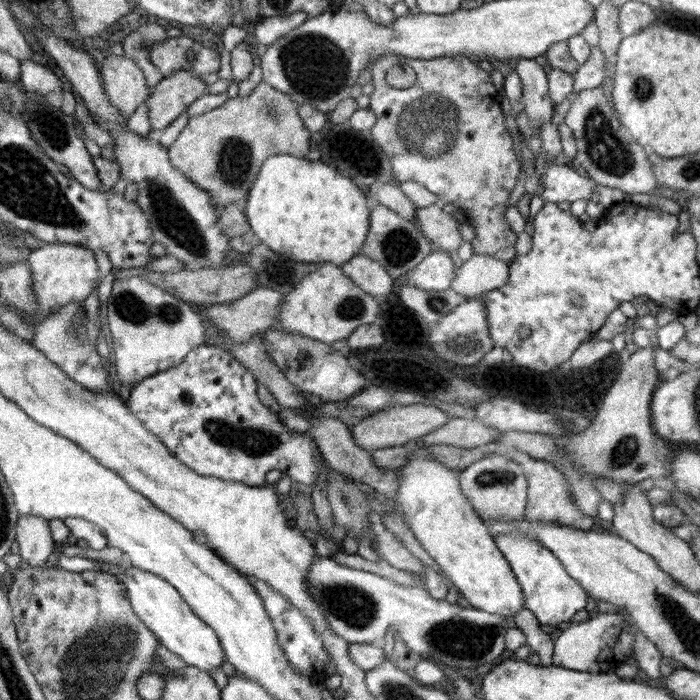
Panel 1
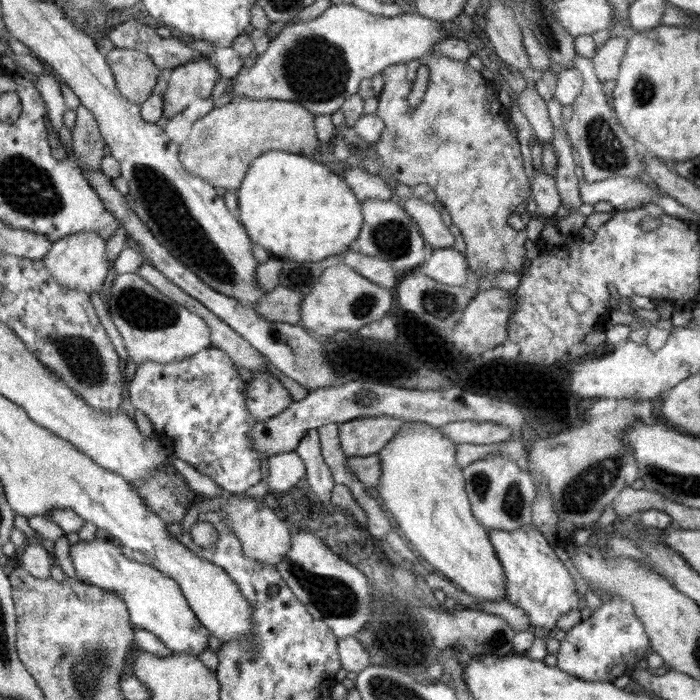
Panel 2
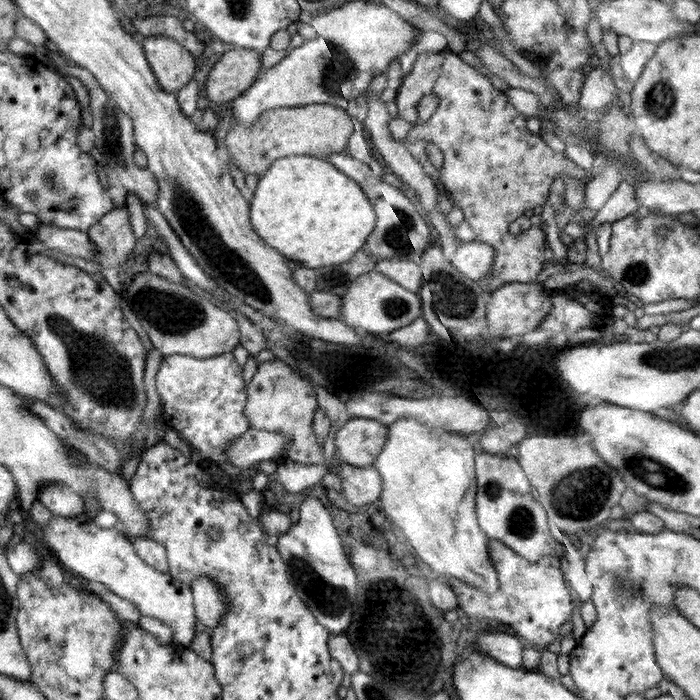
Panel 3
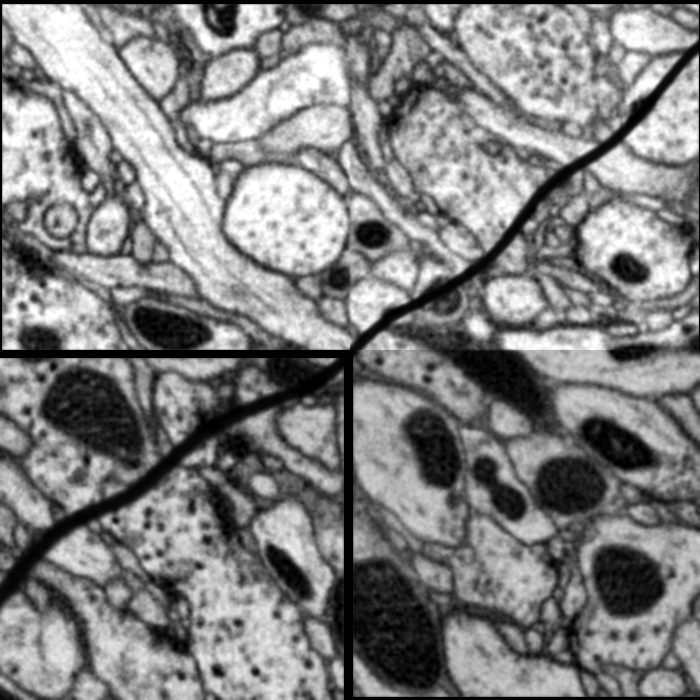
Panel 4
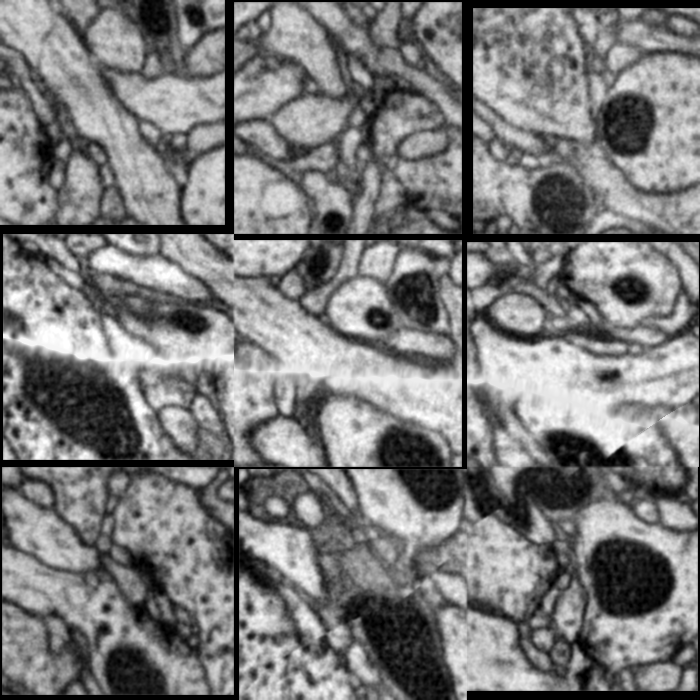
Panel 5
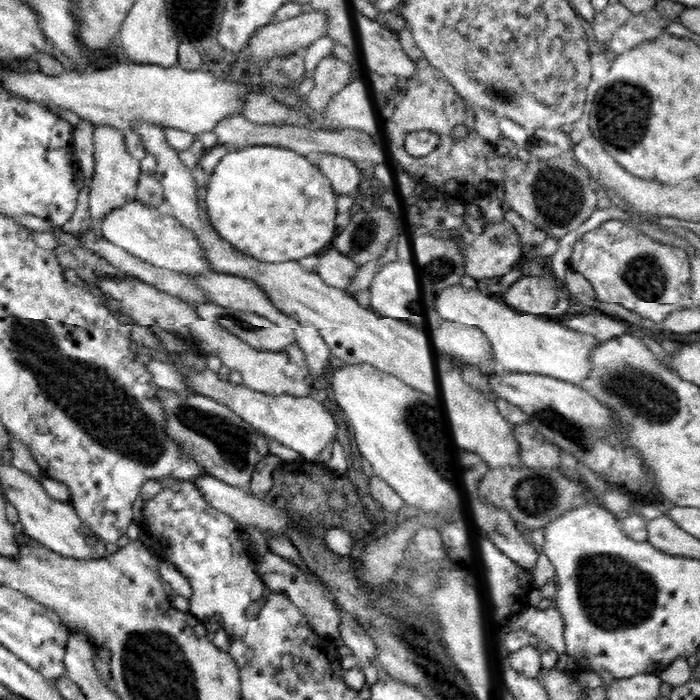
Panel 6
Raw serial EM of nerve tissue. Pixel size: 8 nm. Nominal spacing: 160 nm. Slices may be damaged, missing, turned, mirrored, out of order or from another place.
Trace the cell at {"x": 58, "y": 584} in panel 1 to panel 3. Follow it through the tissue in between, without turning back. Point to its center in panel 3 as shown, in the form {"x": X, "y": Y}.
{"x": 70, "y": 635}

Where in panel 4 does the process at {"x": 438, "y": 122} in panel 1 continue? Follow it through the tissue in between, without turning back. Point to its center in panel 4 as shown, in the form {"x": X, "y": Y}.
{"x": 490, "y": 192}

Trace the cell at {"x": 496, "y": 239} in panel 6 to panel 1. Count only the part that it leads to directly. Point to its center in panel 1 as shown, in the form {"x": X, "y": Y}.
{"x": 436, "y": 271}

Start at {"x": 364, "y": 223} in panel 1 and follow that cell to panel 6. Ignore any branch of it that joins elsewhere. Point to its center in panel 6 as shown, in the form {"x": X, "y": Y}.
{"x": 276, "y": 208}

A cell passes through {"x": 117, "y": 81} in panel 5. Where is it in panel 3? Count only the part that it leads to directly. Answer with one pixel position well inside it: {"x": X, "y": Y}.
{"x": 340, "y": 50}

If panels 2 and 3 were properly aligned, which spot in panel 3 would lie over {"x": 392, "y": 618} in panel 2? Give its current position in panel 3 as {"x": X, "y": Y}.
{"x": 396, "y": 626}

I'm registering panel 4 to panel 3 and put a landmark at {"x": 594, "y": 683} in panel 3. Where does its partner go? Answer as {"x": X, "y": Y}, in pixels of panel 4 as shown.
{"x": 592, "y": 660}

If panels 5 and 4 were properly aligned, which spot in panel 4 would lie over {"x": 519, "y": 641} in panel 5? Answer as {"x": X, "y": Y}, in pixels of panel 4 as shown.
{"x": 514, "y": 646}

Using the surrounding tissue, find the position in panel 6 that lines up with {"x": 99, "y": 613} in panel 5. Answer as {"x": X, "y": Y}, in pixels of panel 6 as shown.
{"x": 120, "y": 610}

